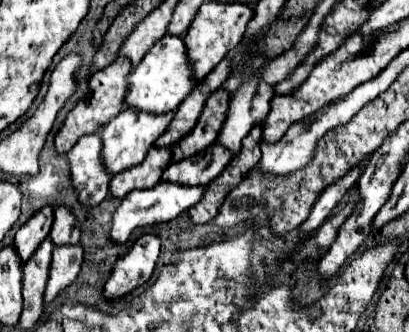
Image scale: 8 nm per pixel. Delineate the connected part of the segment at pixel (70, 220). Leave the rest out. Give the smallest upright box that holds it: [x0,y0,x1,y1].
[50,205,80,245]

